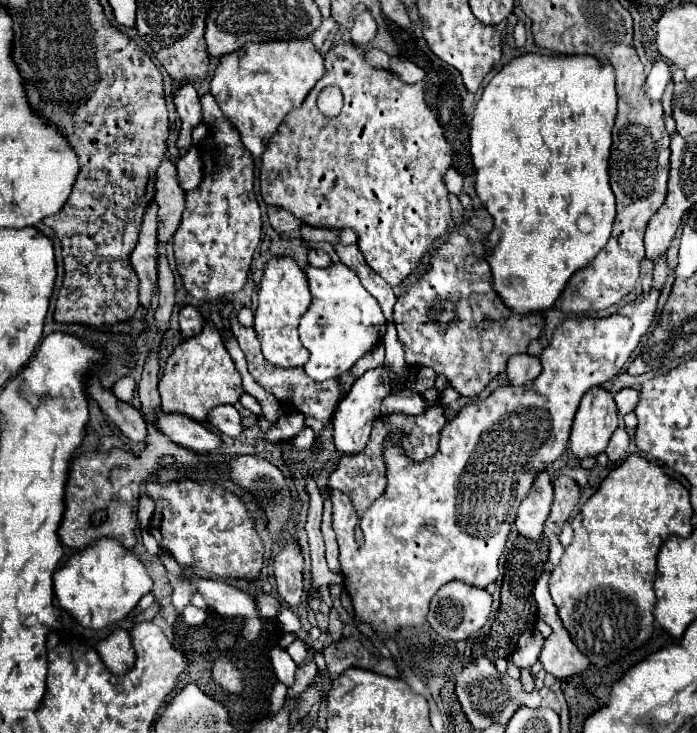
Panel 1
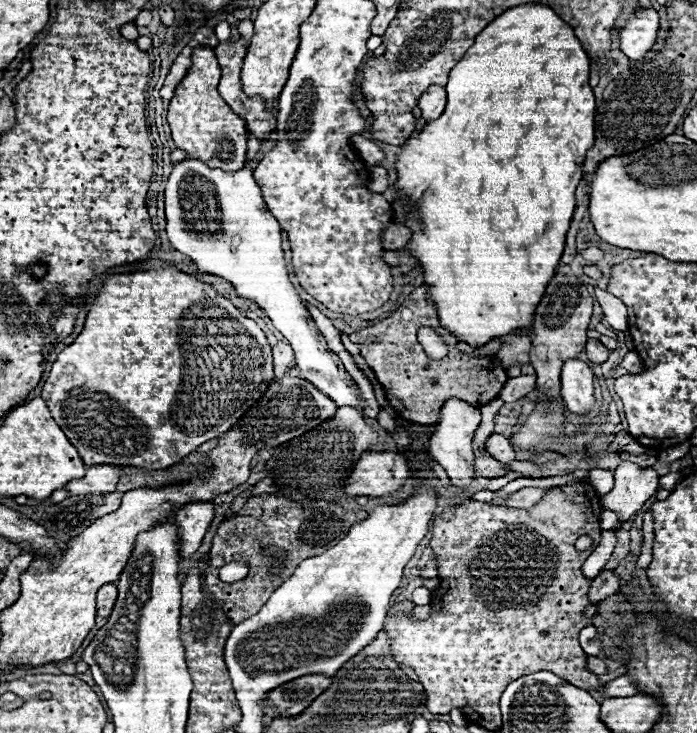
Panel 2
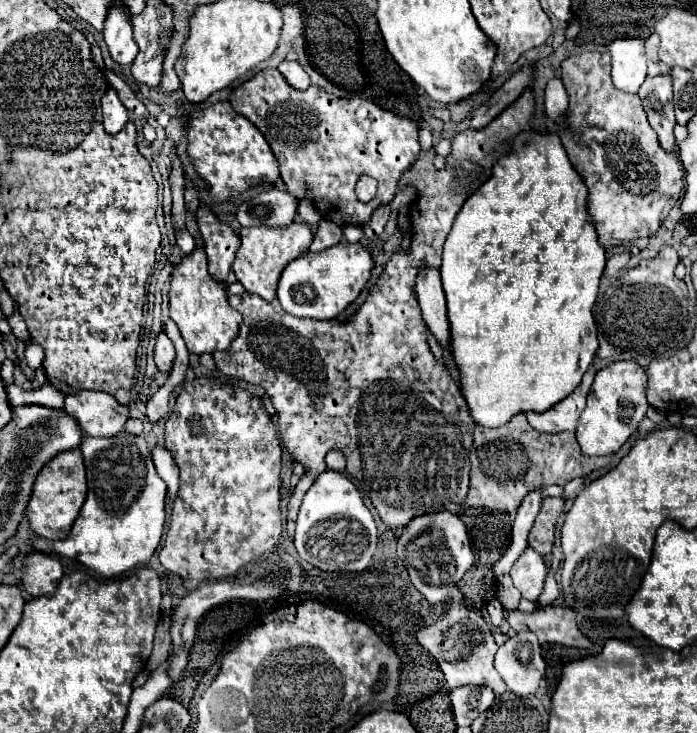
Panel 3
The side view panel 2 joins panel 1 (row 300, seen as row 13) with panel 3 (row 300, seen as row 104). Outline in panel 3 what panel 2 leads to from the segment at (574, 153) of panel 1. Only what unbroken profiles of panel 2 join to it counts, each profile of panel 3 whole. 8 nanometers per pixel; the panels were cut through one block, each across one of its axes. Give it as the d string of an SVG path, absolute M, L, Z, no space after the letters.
M536 132L520 134L516 138L516 150L496 162L492 178L474 192L458 212L452 230L444 244L444 254L440 267L441 281L446 292L446 308L448 308L448 324L450 324L450 354L454 364L460 370L460 388L462 396L470 408L470 416L476 424L486 428L500 428L510 422L512 416L520 412L546 412L556 402L564 400L574 388L580 384L584 372L588 370L596 350L596 326L592 316L592 306L598 294L598 282L606 266L606 252L596 240L596 230L592 228L592 220L588 220L588 212L584 212L586 188L572 164L568 164L568 154L558 136L540 136Z

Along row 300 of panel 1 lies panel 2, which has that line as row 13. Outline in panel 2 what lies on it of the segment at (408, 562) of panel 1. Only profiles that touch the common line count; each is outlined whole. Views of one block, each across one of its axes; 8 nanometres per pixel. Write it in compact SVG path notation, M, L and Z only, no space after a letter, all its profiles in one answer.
M636 8L636 12L620 28L620 50L630 58L642 58L654 44L658 34L658 12L654 8Z

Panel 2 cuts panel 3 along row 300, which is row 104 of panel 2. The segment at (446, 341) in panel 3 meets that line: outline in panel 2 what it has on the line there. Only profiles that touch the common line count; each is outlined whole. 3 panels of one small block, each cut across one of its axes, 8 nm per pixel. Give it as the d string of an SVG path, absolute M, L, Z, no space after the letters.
M430 86L422 94L418 106L420 106L422 116L426 120L436 120L444 112L444 106L446 106L446 88L444 86Z

